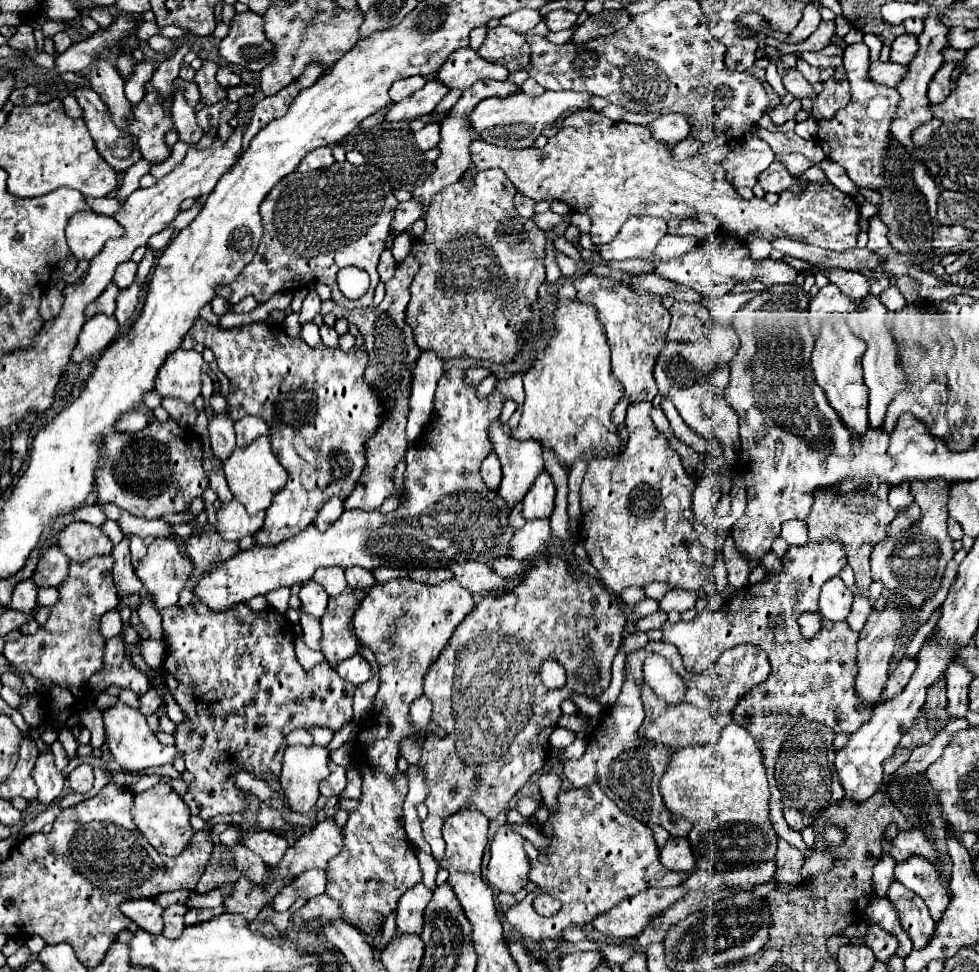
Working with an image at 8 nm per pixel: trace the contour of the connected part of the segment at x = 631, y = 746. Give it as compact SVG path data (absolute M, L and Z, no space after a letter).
M626 677L616 705L604 711L600 725L592 731L586 753L580 759L566 761L564 775L574 787L586 787L586 785L598 783L604 789L604 793L608 793L608 797L612 797L612 801L620 805L620 809L624 809L628 815L636 817L638 821L660 825L672 837L688 837L692 823L680 815L670 813L658 791L660 777L666 771L672 751L650 743L638 745L638 743L644 743L638 737L638 727L642 719L644 719L644 707L640 701L640 685L632 677Z

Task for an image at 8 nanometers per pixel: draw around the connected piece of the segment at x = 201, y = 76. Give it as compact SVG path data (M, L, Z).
M204 63L202 69L196 73L196 79L198 79L198 87L200 87L200 95L204 97L206 105L212 105L220 99L226 97L226 89L216 85L216 69L218 65L216 63Z

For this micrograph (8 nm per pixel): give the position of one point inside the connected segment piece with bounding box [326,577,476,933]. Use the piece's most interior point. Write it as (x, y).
(377, 864)

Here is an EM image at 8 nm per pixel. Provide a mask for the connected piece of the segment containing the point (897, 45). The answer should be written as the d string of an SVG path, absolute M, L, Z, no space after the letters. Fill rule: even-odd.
M904 33L904 35L900 35L900 37L896 37L896 39L894 39L890 59L892 59L894 63L908 65L908 63L910 63L910 61L916 57L916 49L918 49L916 35Z

